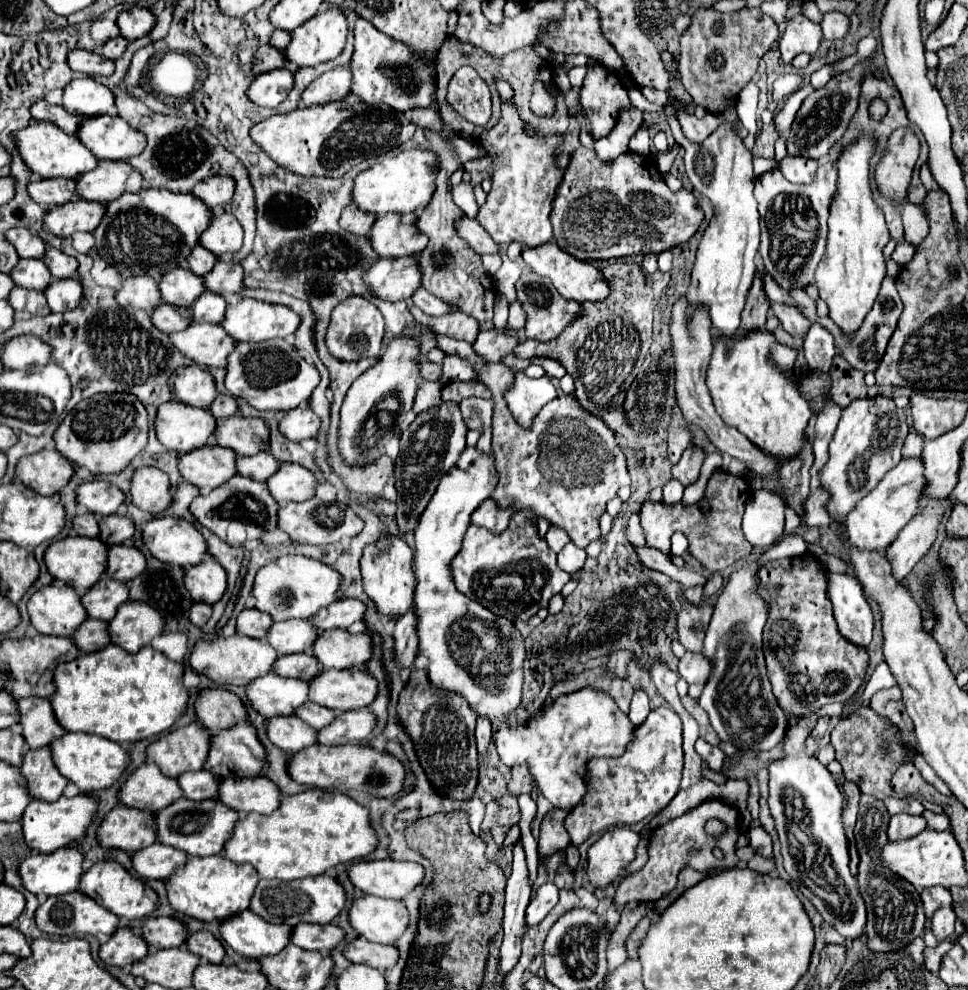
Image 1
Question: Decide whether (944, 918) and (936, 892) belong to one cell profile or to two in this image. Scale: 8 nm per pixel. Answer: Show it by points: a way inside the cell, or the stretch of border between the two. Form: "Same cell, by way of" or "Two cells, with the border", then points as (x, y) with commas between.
Two cells, with the border (928, 923), (930, 922), (932, 914), (936, 913), (936, 910), (939, 910), (940, 908), (946, 906), (952, 906)

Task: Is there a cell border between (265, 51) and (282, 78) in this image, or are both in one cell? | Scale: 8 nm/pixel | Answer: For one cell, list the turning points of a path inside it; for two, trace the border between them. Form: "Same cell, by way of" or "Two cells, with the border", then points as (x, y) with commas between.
Two cells, with the border (255, 75), (263, 74), (264, 72), (269, 72), (270, 70), (285, 68), (288, 66)

